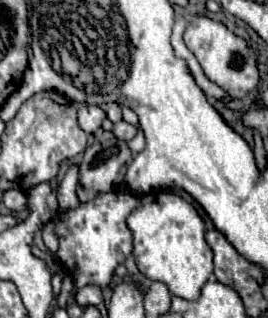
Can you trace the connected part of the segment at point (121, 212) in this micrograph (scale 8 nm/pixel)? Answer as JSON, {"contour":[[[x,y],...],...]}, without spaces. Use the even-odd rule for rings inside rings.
{"contour":[[[112,190],[96,196],[94,200],[80,204],[76,210],[68,210],[64,222],[56,226],[60,238],[58,256],[62,268],[70,272],[76,288],[98,286],[108,288],[116,266],[132,254],[132,232],[126,226],[128,214],[138,206],[138,200],[126,190]]]}

